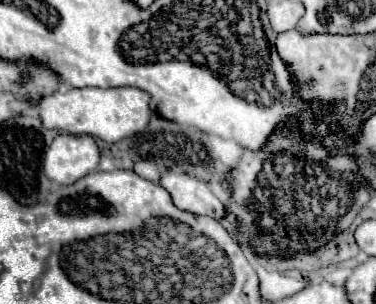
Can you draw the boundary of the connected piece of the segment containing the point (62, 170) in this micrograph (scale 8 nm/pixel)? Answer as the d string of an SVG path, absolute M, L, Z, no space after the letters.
M57 135L43 161L45 175L59 185L73 185L97 167L99 147L89 135Z

